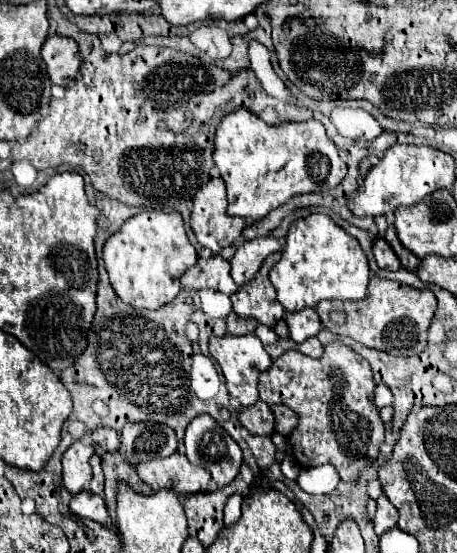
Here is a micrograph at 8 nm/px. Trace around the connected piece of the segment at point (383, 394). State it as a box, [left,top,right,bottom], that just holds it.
[375,384,393,408]

